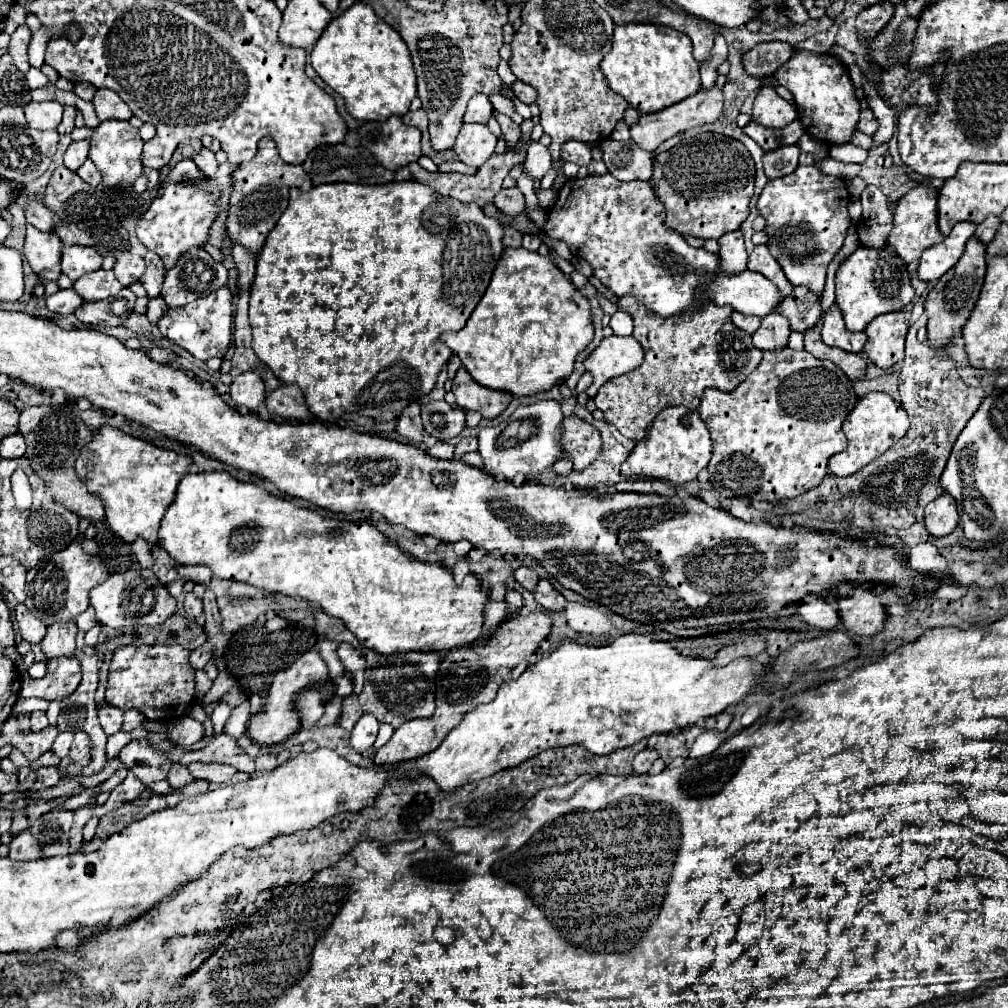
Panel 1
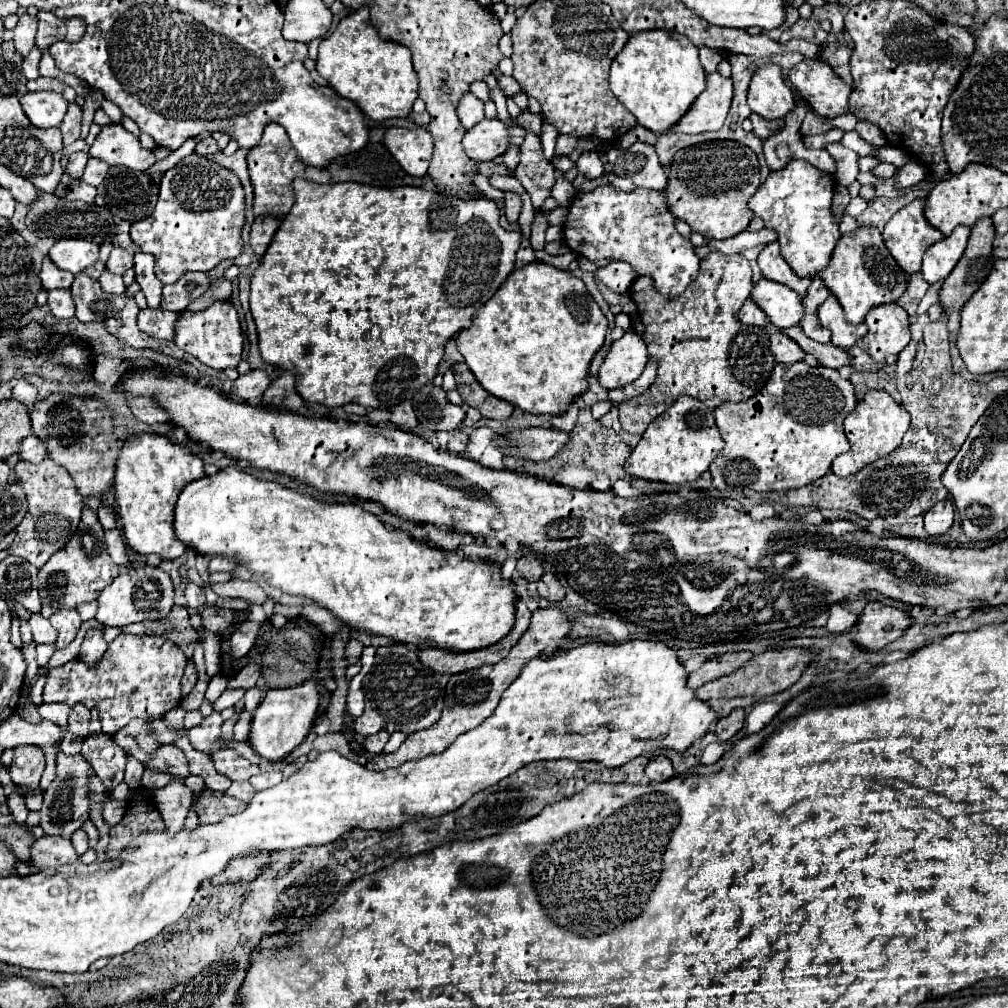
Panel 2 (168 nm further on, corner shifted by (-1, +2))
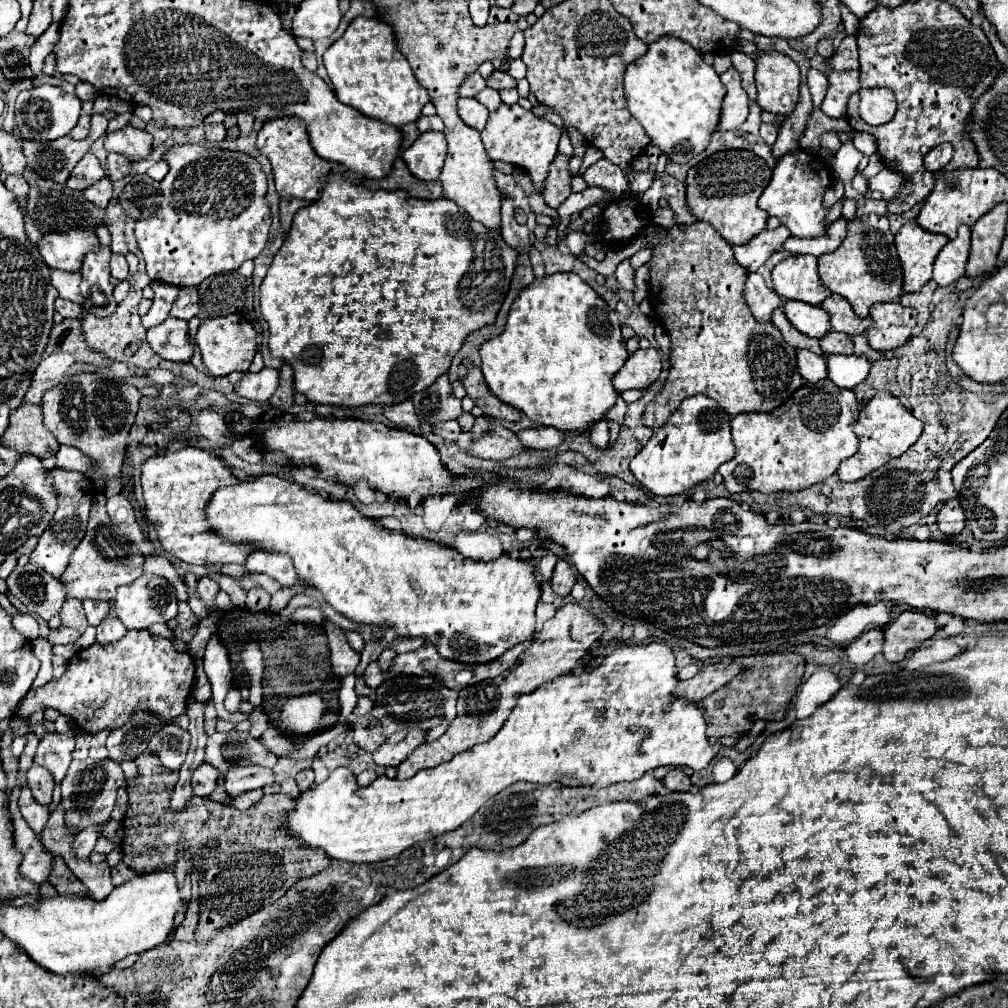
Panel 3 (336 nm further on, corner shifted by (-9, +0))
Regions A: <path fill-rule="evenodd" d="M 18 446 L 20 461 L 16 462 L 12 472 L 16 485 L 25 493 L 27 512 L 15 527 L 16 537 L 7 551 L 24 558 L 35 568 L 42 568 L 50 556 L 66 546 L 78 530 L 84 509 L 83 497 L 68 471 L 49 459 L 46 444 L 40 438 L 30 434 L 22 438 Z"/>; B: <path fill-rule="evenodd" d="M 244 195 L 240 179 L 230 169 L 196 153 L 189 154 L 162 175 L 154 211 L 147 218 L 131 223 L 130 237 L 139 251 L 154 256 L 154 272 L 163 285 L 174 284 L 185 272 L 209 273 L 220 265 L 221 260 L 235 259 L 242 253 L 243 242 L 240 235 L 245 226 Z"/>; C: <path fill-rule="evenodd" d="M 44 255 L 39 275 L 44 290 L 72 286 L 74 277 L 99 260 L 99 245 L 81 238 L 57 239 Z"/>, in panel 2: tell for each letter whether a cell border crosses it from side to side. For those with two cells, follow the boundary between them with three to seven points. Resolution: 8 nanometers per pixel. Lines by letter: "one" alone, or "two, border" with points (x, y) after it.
A: two, border (47, 457), (35, 463), (24, 459), (20, 460)
B: one
C: two, border (46, 255), (55, 265), (74, 276)

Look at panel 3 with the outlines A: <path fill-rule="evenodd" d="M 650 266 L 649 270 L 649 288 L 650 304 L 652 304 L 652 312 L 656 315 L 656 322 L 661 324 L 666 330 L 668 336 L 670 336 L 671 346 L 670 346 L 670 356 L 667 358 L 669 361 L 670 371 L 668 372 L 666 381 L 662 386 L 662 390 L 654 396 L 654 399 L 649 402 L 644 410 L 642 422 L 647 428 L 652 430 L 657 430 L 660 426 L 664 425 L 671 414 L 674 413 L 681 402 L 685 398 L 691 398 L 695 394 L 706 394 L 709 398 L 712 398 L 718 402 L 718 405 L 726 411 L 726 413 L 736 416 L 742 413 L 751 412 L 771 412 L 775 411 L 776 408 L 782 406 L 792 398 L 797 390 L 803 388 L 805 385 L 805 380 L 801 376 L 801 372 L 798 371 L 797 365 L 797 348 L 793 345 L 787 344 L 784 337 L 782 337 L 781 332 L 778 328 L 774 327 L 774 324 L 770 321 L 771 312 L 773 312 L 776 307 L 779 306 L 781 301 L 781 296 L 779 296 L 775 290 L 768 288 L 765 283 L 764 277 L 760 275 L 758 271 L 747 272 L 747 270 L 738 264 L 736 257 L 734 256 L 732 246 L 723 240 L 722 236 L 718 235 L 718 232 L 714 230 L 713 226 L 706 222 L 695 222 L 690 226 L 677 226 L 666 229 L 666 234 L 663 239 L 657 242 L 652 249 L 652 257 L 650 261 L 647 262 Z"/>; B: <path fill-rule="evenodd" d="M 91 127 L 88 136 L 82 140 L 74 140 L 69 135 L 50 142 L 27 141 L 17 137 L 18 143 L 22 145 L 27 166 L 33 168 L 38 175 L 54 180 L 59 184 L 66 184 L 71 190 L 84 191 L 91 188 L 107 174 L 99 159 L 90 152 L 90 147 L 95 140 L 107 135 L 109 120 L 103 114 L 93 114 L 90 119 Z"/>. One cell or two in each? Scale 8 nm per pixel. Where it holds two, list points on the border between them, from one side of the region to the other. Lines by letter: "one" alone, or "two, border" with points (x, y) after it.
A: two, border (749, 273), (743, 286), (742, 299), (756, 319), (768, 321)
B: two, border (89, 151), (71, 169), (65, 183)

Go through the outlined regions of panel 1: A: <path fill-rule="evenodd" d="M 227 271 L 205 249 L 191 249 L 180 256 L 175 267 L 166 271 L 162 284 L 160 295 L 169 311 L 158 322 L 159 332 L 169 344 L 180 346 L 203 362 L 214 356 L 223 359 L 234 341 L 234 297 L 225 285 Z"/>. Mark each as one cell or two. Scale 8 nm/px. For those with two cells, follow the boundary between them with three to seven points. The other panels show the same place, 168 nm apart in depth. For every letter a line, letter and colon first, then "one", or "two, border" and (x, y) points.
A: two, border (225, 286), (222, 285), (207, 295), (169, 309)

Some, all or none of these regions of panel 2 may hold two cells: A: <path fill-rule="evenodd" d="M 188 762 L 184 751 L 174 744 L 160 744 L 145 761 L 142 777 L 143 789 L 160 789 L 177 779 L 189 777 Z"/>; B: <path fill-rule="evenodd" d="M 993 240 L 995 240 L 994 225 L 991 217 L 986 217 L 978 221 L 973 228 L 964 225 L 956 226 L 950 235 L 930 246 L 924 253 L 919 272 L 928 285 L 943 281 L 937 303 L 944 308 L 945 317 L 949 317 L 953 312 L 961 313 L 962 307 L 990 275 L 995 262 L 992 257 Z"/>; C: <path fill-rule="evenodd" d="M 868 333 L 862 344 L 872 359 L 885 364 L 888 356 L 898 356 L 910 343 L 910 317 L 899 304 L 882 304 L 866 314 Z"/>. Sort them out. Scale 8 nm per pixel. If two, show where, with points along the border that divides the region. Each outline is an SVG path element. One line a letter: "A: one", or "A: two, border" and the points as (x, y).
A: two, border (145, 769), (167, 772), (174, 774), (178, 778)
B: two, border (971, 228), (961, 256), (943, 281)
C: one

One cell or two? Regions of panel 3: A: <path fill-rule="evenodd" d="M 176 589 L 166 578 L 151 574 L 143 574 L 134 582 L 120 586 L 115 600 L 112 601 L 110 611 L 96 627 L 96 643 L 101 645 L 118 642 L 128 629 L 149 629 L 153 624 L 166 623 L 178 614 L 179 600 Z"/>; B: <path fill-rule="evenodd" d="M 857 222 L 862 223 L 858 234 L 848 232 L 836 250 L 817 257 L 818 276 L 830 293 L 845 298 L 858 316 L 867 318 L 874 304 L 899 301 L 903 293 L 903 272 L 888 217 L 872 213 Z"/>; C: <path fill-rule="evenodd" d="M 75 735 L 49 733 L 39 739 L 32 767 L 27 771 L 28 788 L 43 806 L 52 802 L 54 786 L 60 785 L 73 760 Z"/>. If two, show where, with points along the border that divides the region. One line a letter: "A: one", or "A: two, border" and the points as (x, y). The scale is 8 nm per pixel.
A: two, border (112, 603), (117, 618), (127, 629)
B: one
C: two, border (33, 763), (35, 762), (43, 767), (51, 775), (55, 784)

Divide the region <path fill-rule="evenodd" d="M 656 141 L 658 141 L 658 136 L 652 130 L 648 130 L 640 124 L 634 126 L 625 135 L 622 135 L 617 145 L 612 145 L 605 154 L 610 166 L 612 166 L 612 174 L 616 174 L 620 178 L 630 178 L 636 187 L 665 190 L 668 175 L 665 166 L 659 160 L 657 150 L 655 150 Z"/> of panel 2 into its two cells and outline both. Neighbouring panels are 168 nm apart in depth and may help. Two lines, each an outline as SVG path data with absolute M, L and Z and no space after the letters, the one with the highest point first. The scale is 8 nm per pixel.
M637 124L634 128L630 129L625 135L622 135L619 139L617 146L619 148L629 148L631 144L636 142L645 142L646 144L656 144L658 141L658 136L652 132L652 130L648 130L645 126L641 126Z
M636 142L625 149L612 145L605 155L612 166L612 174L620 178L630 178L636 187L665 190L668 175L659 160L655 145Z

